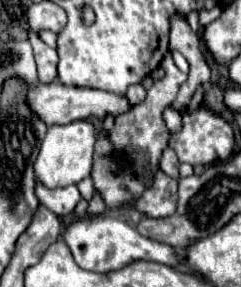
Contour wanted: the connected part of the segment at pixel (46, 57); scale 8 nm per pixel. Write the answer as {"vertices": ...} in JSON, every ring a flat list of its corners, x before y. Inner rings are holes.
{"vertices":[[29,32,29,40,33,44,35,60,37,60,37,70,39,70,39,82,41,84,51,84,57,80,57,52,49,48,37,32]]}

